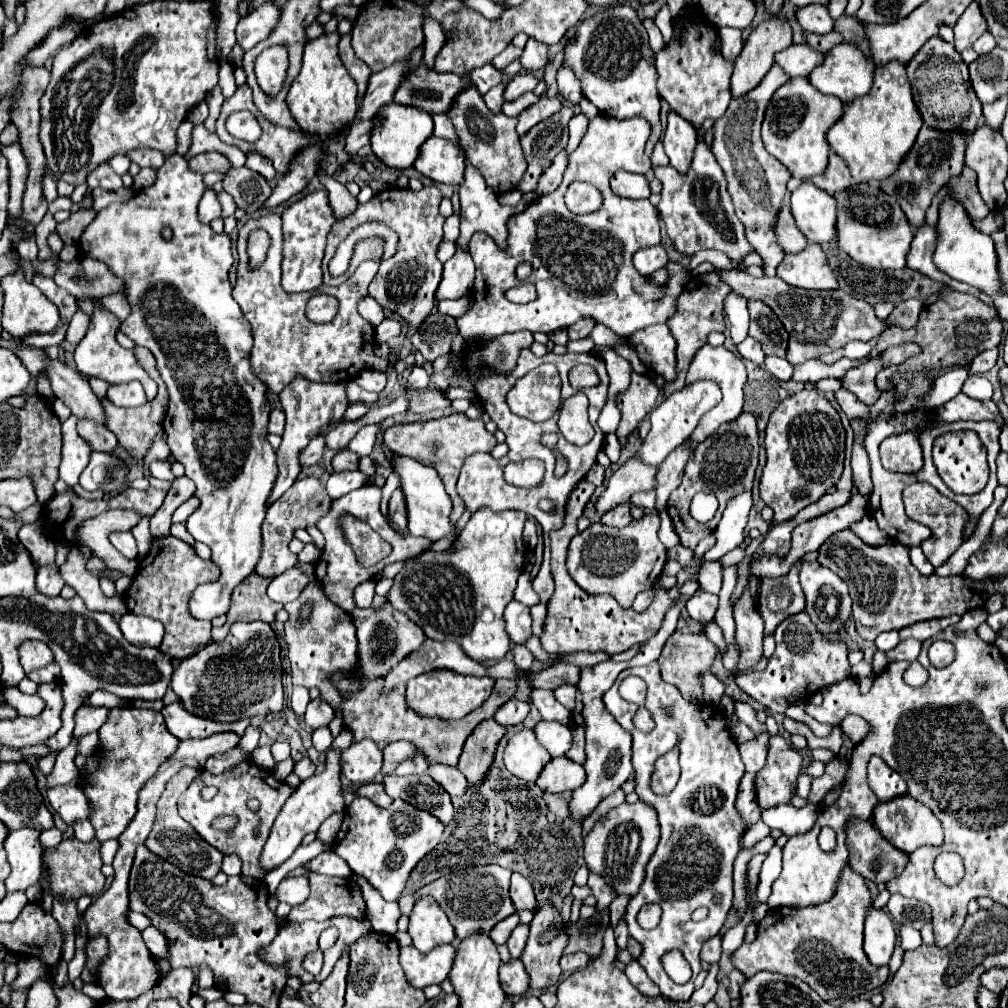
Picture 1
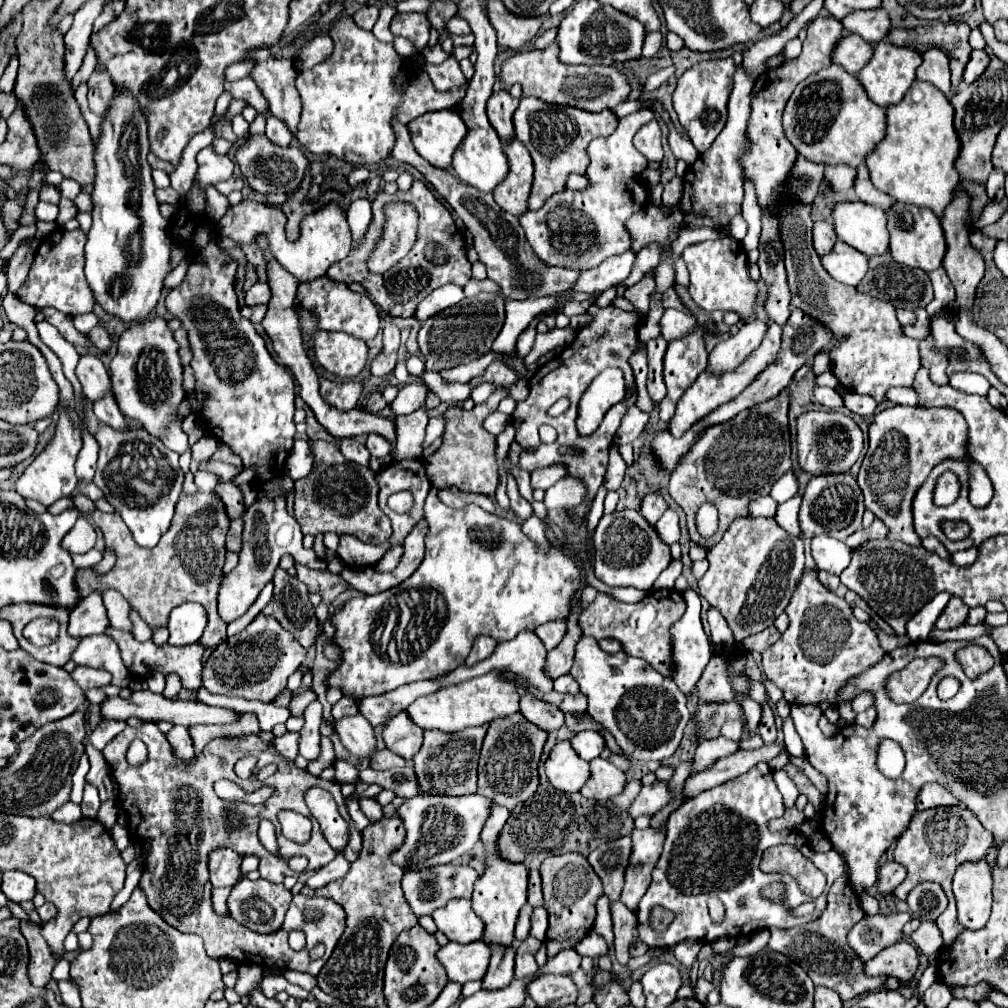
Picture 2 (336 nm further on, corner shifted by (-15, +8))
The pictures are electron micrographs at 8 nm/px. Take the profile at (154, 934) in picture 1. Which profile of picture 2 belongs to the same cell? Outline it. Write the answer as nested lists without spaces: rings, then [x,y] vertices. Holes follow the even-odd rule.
[[[142,722],[142,726],[138,726],[138,728],[126,726],[114,740],[110,740],[106,744],[102,754],[108,762],[110,776],[120,786],[118,804],[128,814],[128,828],[130,828],[132,838],[148,838],[152,842],[152,856],[148,856],[148,872],[144,872],[140,886],[144,888],[148,904],[154,908],[154,912],[158,912],[176,930],[202,936],[204,948],[206,948],[210,958],[230,958],[230,960],[236,960],[240,964],[256,964],[256,966],[278,968],[278,970],[300,970],[300,972],[308,972],[312,976],[316,976],[320,972],[320,968],[326,964],[326,960],[330,958],[334,946],[338,944],[336,930],[338,930],[338,936],[342,936],[342,932],[346,928],[344,910],[329,898],[306,897],[299,893],[293,896],[286,912],[282,932],[278,932],[278,934],[274,932],[274,936],[260,936],[260,934],[248,932],[248,928],[244,928],[242,924],[236,924],[236,920],[232,920],[230,916],[220,918],[214,914],[212,902],[210,902],[210,890],[208,890],[206,858],[208,858],[208,852],[212,852],[216,848],[230,848],[230,850],[236,850],[238,854],[258,856],[260,858],[258,872],[262,874],[262,878],[274,880],[274,882],[282,882],[282,878],[288,876],[297,878],[300,875],[300,872],[290,870],[290,866],[288,866],[288,860],[292,856],[306,856],[308,858],[306,871],[326,866],[328,862],[332,862],[338,856],[338,850],[334,850],[328,844],[328,840],[324,838],[324,834],[320,830],[318,820],[310,814],[310,810],[302,798],[302,792],[308,786],[320,786],[334,796],[334,800],[338,804],[338,812],[348,822],[350,846],[346,846],[342,850],[342,854],[346,856],[348,862],[354,862],[356,856],[360,854],[360,848],[362,848],[362,834],[356,832],[356,828],[346,812],[346,804],[342,802],[340,784],[326,782],[322,778],[308,774],[306,770],[300,770],[292,760],[284,760],[284,756],[280,756],[270,744],[262,742],[254,734],[240,736],[240,738],[216,738],[206,746],[202,756],[192,758],[188,764],[180,764],[180,760],[176,760],[172,756],[172,748],[166,742],[166,736],[158,730],[158,726],[154,722]],[[134,738],[140,738],[148,746],[148,760],[140,766],[130,766],[126,762],[126,750]],[[224,750],[226,750],[226,756],[224,756]],[[244,756],[254,756],[258,760],[250,780],[240,780],[234,774],[234,764]],[[268,764],[274,764],[276,772],[272,776],[268,776],[264,782],[258,778],[258,772]],[[220,778],[228,778],[228,780],[240,784],[248,792],[254,792],[266,784],[268,788],[274,790],[274,794],[266,800],[266,804],[260,804],[260,806],[224,802],[214,794],[214,788],[212,788],[212,784]],[[282,808],[298,810],[300,814],[304,814],[312,820],[314,828],[312,828],[312,836],[306,844],[298,844],[298,842],[292,842],[292,840],[282,836],[282,832],[278,828],[280,824],[276,820],[276,814]],[[234,816],[236,816],[238,826],[232,826]],[[262,816],[266,816],[266,820],[270,820],[276,826],[276,840],[278,840],[280,856],[268,852],[258,838],[258,824],[260,824]],[[174,856],[176,856],[176,878],[162,878],[166,874],[172,874],[170,862]],[[270,856],[272,856],[272,864],[270,864]],[[152,876],[156,876],[156,878],[152,878]],[[305,909],[319,909],[322,916],[316,920],[306,920],[303,916]],[[328,926],[338,926],[338,928],[328,928]],[[290,930],[302,930],[306,934],[306,948],[302,948],[300,952],[292,950],[286,942],[286,936]],[[316,944],[324,944],[326,954],[322,956],[322,960],[312,962],[308,958],[308,950],[314,948]]]

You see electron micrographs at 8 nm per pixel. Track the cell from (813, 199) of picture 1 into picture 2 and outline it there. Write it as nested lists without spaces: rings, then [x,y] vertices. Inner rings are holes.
[[[840,202],[832,210],[834,230],[838,238],[866,256],[884,254],[888,250],[886,216],[882,208],[872,204]]]

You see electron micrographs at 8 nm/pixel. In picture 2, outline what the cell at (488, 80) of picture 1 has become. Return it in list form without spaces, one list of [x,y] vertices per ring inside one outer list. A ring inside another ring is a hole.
[[[452,18],[448,22],[448,30],[455,35],[468,35],[471,33],[469,24],[465,20],[460,20],[460,18]]]

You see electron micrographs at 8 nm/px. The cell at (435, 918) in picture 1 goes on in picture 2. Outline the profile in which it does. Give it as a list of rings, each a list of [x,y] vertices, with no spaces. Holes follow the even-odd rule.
[[[450,900],[446,906],[432,912],[440,932],[452,942],[476,942],[484,934],[482,920],[472,912],[470,900]]]

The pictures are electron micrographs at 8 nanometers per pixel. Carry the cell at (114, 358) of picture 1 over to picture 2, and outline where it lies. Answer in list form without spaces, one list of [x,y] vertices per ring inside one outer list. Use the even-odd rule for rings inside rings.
[[[116,90],[112,108],[108,118],[102,122],[102,138],[98,142],[94,154],[96,166],[96,180],[94,180],[94,210],[92,210],[92,228],[88,232],[86,242],[86,280],[92,288],[96,304],[102,306],[104,312],[122,320],[124,324],[136,324],[146,320],[150,312],[156,308],[160,298],[160,288],[170,272],[170,248],[172,248],[172,234],[170,222],[160,216],[158,200],[154,196],[154,182],[152,182],[152,168],[146,160],[150,150],[146,120],[136,106],[136,100],[122,90]]]

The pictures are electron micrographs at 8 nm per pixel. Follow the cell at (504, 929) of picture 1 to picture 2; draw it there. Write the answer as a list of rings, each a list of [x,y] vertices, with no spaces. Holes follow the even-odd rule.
[[[524,904],[524,908],[520,910],[518,922],[516,922],[516,940],[526,940],[530,934],[530,914],[532,914],[532,906]]]

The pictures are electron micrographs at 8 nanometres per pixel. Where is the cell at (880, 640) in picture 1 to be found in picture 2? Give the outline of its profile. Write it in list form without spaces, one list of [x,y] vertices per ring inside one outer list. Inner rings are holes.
[[[940,594],[940,596],[936,596],[936,600],[932,600],[932,604],[926,604],[916,616],[912,616],[912,620],[908,620],[906,634],[910,636],[912,642],[928,640],[928,636],[930,636],[930,632],[934,628],[934,622],[942,614],[948,600],[950,600],[948,594]]]

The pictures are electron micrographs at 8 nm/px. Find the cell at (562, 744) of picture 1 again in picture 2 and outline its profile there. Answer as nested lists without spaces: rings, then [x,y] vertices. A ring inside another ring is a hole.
[[[582,730],[582,732],[578,732],[570,742],[572,742],[572,748],[574,748],[574,750],[580,754],[580,758],[586,760],[586,762],[590,762],[592,758],[600,756],[600,752],[602,752],[602,748],[604,748],[602,736],[600,736],[598,732],[594,732],[594,730]]]

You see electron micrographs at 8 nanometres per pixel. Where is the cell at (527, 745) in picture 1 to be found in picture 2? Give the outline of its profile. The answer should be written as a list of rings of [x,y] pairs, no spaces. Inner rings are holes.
[[[568,740],[556,742],[546,760],[546,776],[562,792],[578,792],[590,776],[590,766],[570,746]]]

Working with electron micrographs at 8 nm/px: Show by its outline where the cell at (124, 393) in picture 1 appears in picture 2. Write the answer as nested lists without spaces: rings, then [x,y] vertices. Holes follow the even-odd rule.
[[[154,318],[146,324],[138,324],[128,328],[118,340],[118,352],[110,364],[110,378],[114,386],[114,396],[120,410],[138,422],[150,432],[156,434],[170,450],[184,454],[190,444],[188,436],[180,426],[174,424],[174,414],[178,402],[184,398],[182,390],[182,366],[178,358],[178,344],[172,338],[172,330],[168,330],[166,320]]]

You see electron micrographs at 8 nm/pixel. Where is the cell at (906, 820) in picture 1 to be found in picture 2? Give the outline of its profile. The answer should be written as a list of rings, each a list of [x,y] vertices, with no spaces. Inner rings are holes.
[[[938,806],[928,808],[922,812],[916,812],[908,824],[908,828],[900,834],[894,850],[894,860],[906,866],[908,876],[906,880],[894,890],[894,896],[898,900],[906,900],[908,892],[922,884],[922,882],[938,882],[946,896],[952,910],[952,922],[950,922],[950,934],[946,944],[952,944],[952,940],[962,932],[962,928],[956,924],[956,902],[952,896],[952,876],[956,872],[956,866],[962,862],[976,862],[982,856],[988,854],[988,848],[992,846],[992,834],[982,828],[982,824],[976,820],[976,816],[962,806]]]

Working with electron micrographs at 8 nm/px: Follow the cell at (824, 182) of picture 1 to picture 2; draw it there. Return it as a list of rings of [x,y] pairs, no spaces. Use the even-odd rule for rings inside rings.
[[[860,164],[856,168],[856,180],[854,180],[854,190],[856,190],[856,196],[866,202],[866,204],[872,204],[872,206],[880,206],[882,210],[888,208],[888,204],[892,204],[892,198],[884,192],[880,192],[878,188],[874,188],[874,184],[870,182],[870,176],[868,176],[868,168],[866,164]]]

